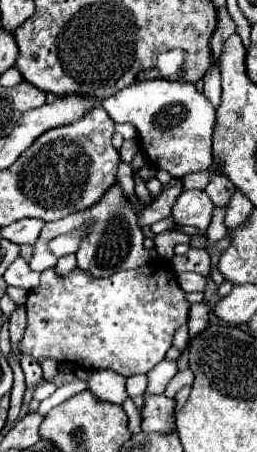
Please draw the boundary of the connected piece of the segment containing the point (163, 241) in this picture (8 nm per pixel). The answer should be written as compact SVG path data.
M172 230L160 232L160 234L154 236L156 252L158 252L158 256L164 258L164 260L172 260L172 256L174 256L174 246L176 246L176 244L189 244L190 240L190 235L183 232L172 232Z

